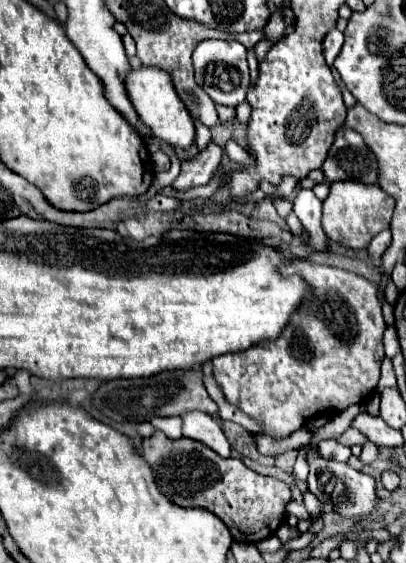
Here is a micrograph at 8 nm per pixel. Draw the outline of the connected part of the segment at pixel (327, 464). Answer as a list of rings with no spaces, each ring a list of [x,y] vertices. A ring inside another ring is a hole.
[[[316,449],[308,453],[308,463],[310,463],[308,491],[314,493],[322,503],[330,505],[336,513],[340,513],[342,517],[364,517],[376,509],[378,497],[376,497],[376,481],[372,475],[356,471],[346,463],[318,459]]]

